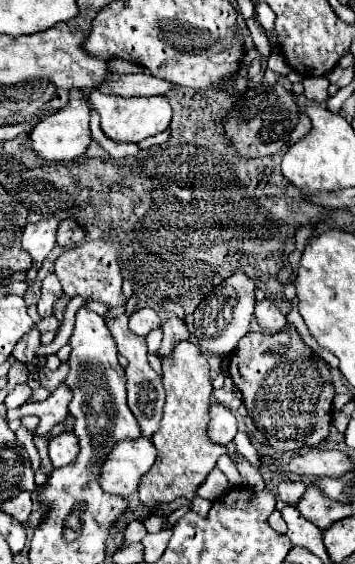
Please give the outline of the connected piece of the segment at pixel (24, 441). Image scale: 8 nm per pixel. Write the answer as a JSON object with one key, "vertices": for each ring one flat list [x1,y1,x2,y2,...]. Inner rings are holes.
{"vertices":[[19,427,17,429,17,443,21,443,25,447,25,451,29,453,29,459,31,459,31,467,33,469,39,469,39,453,37,453,37,447,33,443,33,431,25,429,25,427]]}

